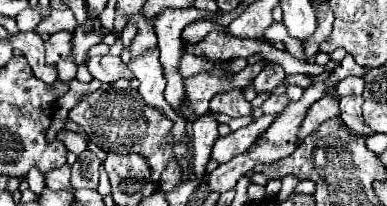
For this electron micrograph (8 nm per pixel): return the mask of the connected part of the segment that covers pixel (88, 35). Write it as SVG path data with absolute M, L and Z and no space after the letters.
M87 21L83 27L77 27L73 31L73 45L75 45L73 47L73 55L75 55L75 63L77 65L83 65L85 59L87 59L89 47L101 43L101 39L103 37L93 31L93 23L91 21Z

